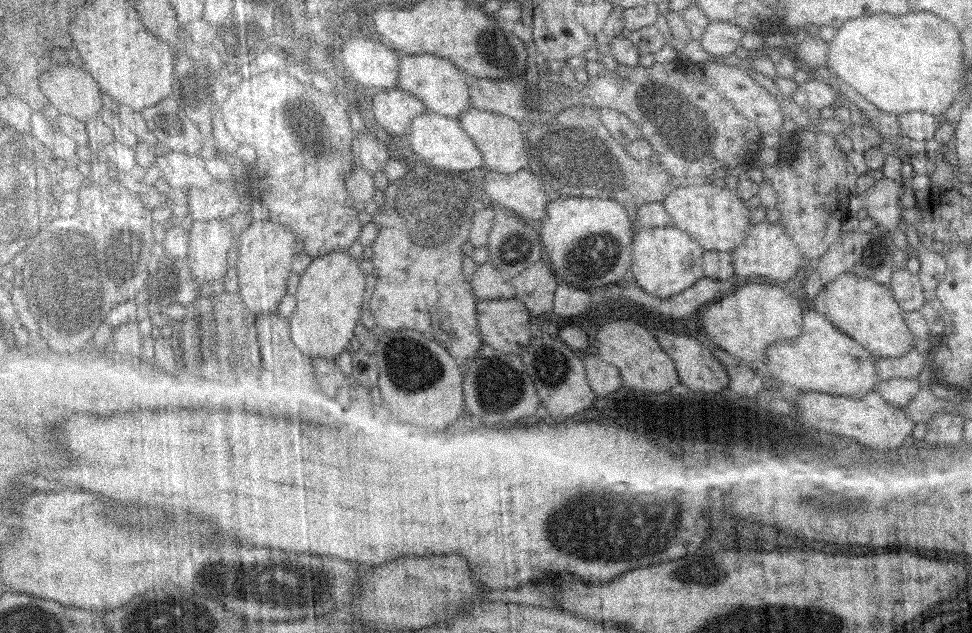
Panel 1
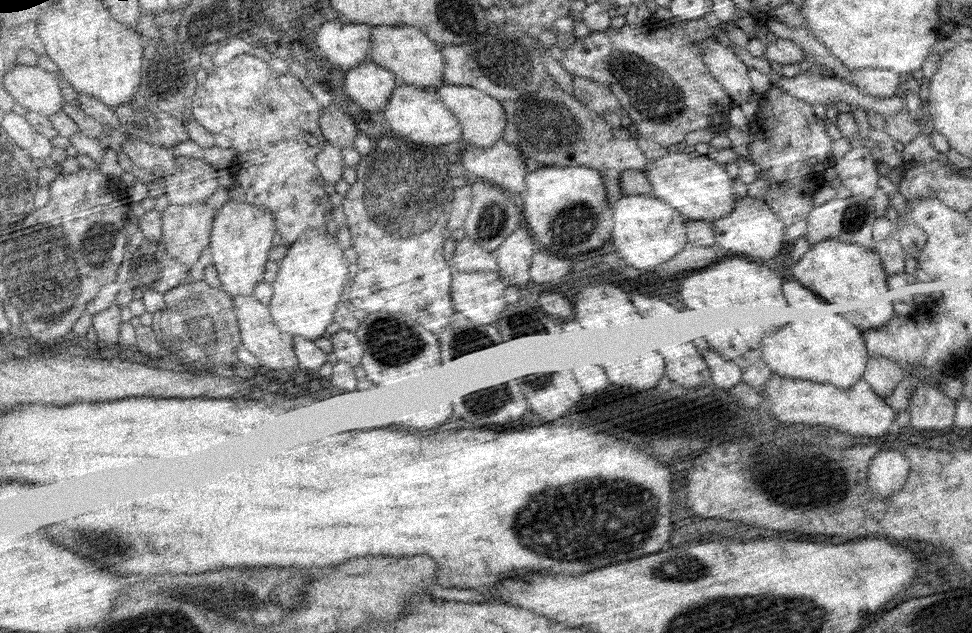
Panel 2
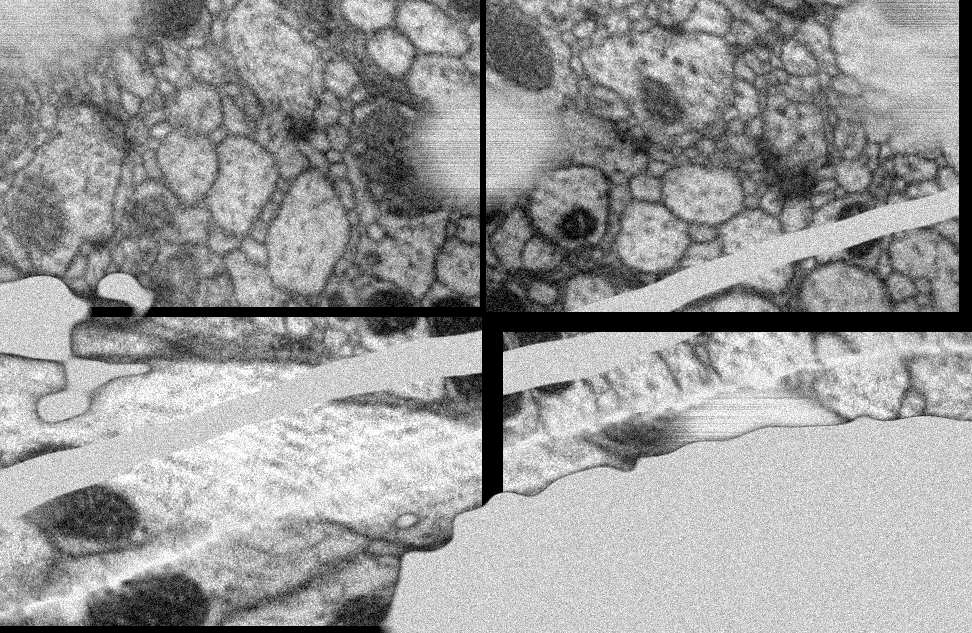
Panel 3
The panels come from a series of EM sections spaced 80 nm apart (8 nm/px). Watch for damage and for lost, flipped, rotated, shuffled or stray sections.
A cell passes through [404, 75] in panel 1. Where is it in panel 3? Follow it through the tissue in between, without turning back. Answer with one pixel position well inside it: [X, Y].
[432, 31]

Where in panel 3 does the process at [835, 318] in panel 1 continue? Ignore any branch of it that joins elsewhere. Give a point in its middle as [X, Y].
[852, 304]

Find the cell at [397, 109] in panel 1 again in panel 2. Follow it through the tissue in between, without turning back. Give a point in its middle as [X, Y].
[371, 85]

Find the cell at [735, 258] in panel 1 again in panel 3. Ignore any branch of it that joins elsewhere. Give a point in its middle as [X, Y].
[750, 237]

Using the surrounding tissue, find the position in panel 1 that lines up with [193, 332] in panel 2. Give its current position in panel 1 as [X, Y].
[213, 344]

